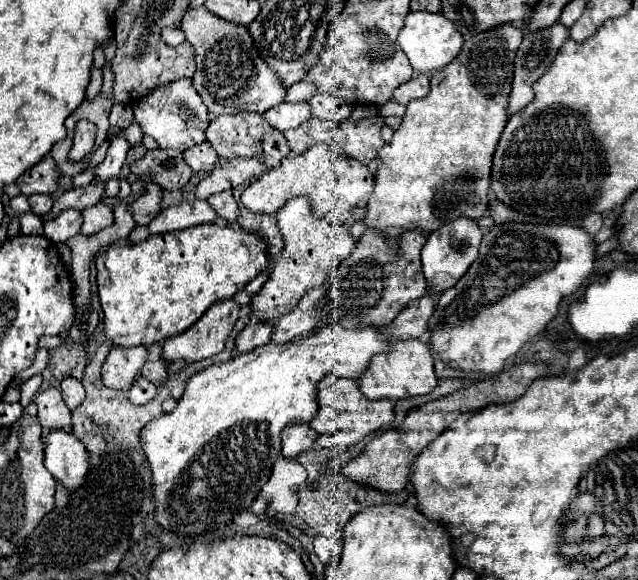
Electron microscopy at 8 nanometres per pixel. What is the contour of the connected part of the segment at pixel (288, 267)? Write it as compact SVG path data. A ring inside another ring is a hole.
M306 197L290 199L276 215L278 229L284 239L284 247L276 259L276 267L270 273L268 283L252 299L252 315L260 321L276 321L280 315L290 313L302 295L318 285L322 285L336 269L336 263L342 263L354 249L354 239L350 237L348 227L324 225L322 219L314 217L312 205Z

